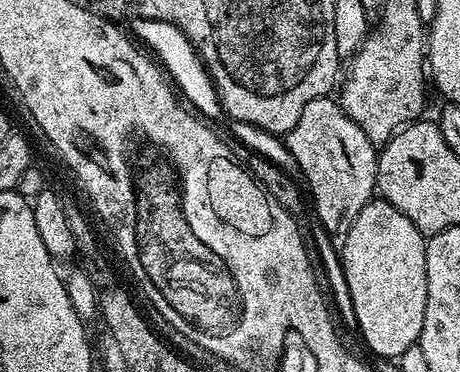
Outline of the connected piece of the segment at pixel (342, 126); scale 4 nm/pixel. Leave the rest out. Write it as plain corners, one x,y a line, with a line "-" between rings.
321,96
308,102
308,106
304,106
304,114
300,114
297,119
296,126
292,126
292,130
285,133
284,141
287,150
298,163
300,176
306,179
306,184
310,187
308,196
310,200
314,199
312,212
317,223
322,223
335,238
345,236
352,222
356,222
356,214
360,214
360,210
364,210
366,203
375,195
378,182
376,145
368,138
368,134
364,134
364,130
360,130
360,126
356,126
356,122
352,122
352,118
348,118
341,103
330,96

